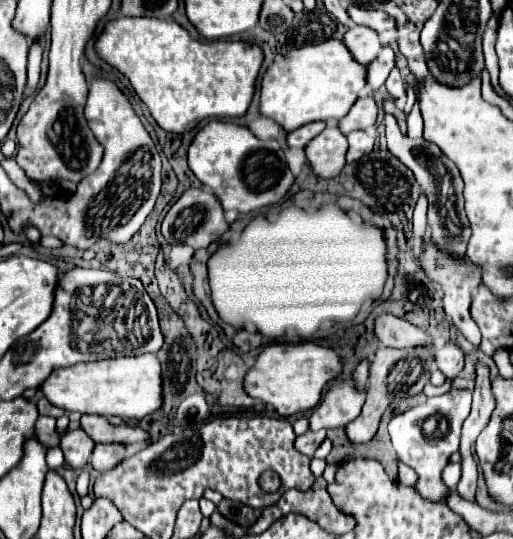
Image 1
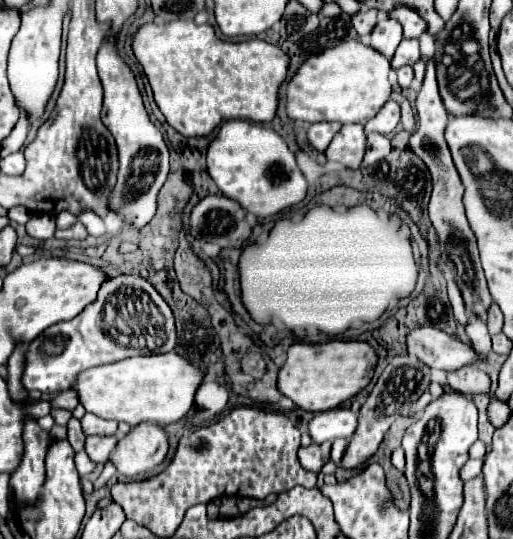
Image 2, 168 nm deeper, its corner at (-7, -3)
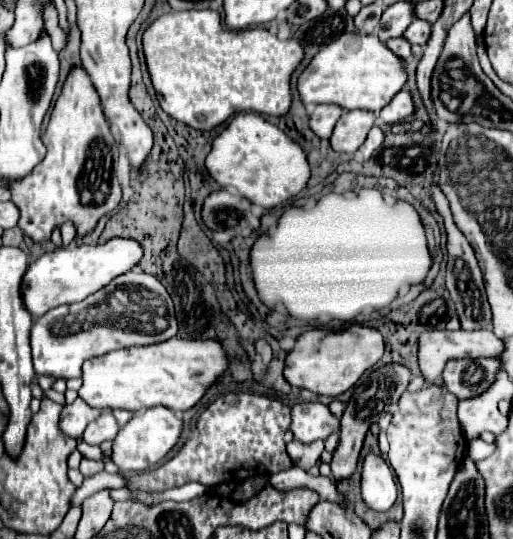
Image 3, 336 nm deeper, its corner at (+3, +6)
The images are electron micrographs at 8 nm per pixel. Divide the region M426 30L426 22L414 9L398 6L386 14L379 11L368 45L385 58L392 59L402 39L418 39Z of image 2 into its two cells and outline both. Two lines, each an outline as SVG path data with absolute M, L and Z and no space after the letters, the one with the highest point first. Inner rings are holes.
M398 6L386 13L402 26L403 39L418 39L427 30L427 24L416 11L408 6Z
M379 11L376 25L369 34L368 45L385 58L392 59L402 39L402 26L396 20L388 18L383 11Z

